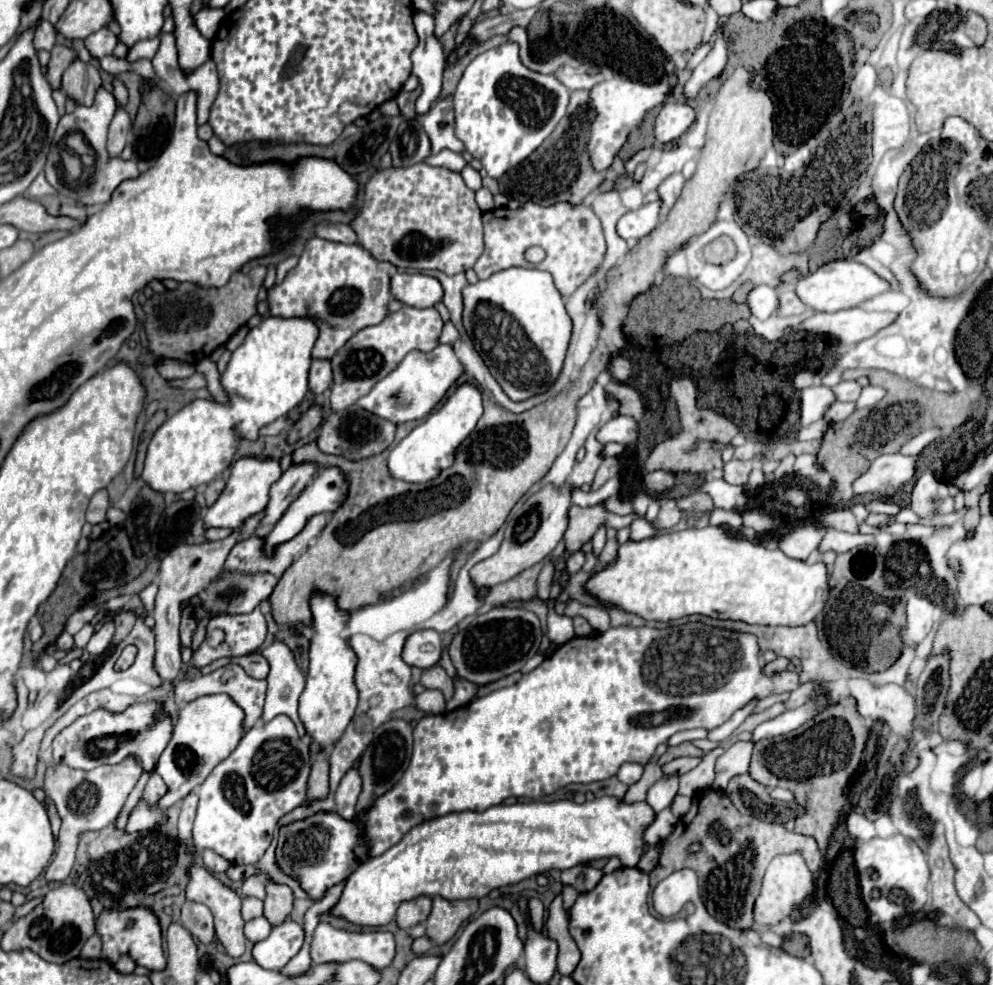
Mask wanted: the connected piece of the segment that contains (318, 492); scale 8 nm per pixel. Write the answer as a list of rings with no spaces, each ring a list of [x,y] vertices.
[[[324,467],[318,471],[316,479],[290,503],[290,507],[286,509],[286,513],[282,515],[282,519],[272,527],[272,531],[264,537],[264,553],[266,557],[272,557],[276,547],[294,539],[308,523],[308,519],[312,519],[314,515],[318,513],[334,513],[336,507],[340,507],[340,503],[344,503],[348,495],[348,481],[346,481],[346,475],[342,473],[340,467]]]

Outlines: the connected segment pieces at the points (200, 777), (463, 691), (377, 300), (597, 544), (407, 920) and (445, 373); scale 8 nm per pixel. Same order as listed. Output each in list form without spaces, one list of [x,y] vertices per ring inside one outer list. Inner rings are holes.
[[[206,695],[206,697],[198,697],[190,703],[186,703],[182,707],[178,721],[176,721],[172,739],[166,745],[166,749],[162,751],[157,766],[153,772],[142,772],[139,781],[130,792],[117,817],[116,826],[125,828],[130,812],[140,800],[144,785],[154,772],[158,773],[163,778],[164,783],[168,785],[168,791],[158,801],[158,807],[168,809],[170,805],[174,805],[182,797],[186,797],[196,785],[200,785],[210,775],[210,771],[216,763],[220,763],[222,759],[226,759],[234,751],[234,747],[240,741],[242,731],[244,731],[242,719],[244,719],[242,709],[228,695]]]
[[[456,675],[454,677],[454,687],[456,687],[456,693],[454,693],[454,697],[446,703],[446,711],[452,711],[452,709],[456,709],[456,707],[462,707],[462,705],[466,705],[466,703],[470,703],[474,697],[476,697],[476,693],[478,693],[478,689],[482,687],[482,685],[478,685],[476,687],[476,683],[468,683],[466,679],[460,679],[460,675]]]
[[[314,237],[306,243],[304,253],[298,265],[286,275],[280,285],[274,285],[268,291],[270,315],[278,317],[312,317],[320,327],[320,337],[312,349],[312,357],[316,359],[330,359],[352,335],[360,329],[378,325],[388,315],[388,301],[390,301],[390,263],[374,259],[362,245],[342,245],[332,243],[320,237]]]
[[[604,525],[600,526],[592,539],[592,547],[594,549],[593,551],[597,557],[599,557],[600,553],[602,552],[605,546],[606,531],[607,528]]]
[[[418,897],[418,899],[412,899],[412,901],[404,901],[398,907],[396,923],[398,923],[400,929],[410,929],[410,927],[426,921],[428,915],[430,915],[430,909],[432,909],[430,897]]]
[[[440,343],[428,353],[412,351],[388,377],[384,377],[378,383],[378,387],[374,387],[368,395],[361,397],[357,405],[396,425],[424,419],[444,399],[448,389],[460,379],[462,373],[464,373],[464,365],[456,359],[452,345]]]

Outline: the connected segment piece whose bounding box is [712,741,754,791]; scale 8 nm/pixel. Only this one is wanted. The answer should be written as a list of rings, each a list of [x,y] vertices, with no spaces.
[[[736,741],[734,745],[730,745],[726,753],[716,761],[716,779],[712,787],[724,791],[734,775],[746,773],[752,749],[754,749],[754,741]]]

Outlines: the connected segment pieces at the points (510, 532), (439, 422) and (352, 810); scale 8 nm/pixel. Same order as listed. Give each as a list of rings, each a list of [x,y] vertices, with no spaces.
[[[544,487],[538,493],[530,495],[524,503],[520,503],[510,513],[510,517],[506,521],[506,533],[504,533],[504,541],[502,541],[500,549],[492,557],[476,563],[470,569],[472,583],[480,589],[492,587],[492,585],[498,585],[502,581],[512,579],[520,571],[546,559],[566,531],[568,507],[570,507],[570,489],[566,493],[560,493],[556,487]]]
[[[464,383],[460,385],[450,399],[436,411],[432,411],[424,423],[412,429],[412,433],[402,439],[388,457],[388,469],[392,477],[404,479],[410,483],[426,483],[434,479],[440,469],[446,469],[452,465],[452,455],[456,447],[468,437],[468,433],[476,427],[476,421],[482,415],[482,395],[476,387]]]
[[[350,769],[344,779],[340,781],[340,787],[336,791],[336,811],[344,819],[354,819],[356,817],[356,801],[362,791],[362,779],[358,769]]]

